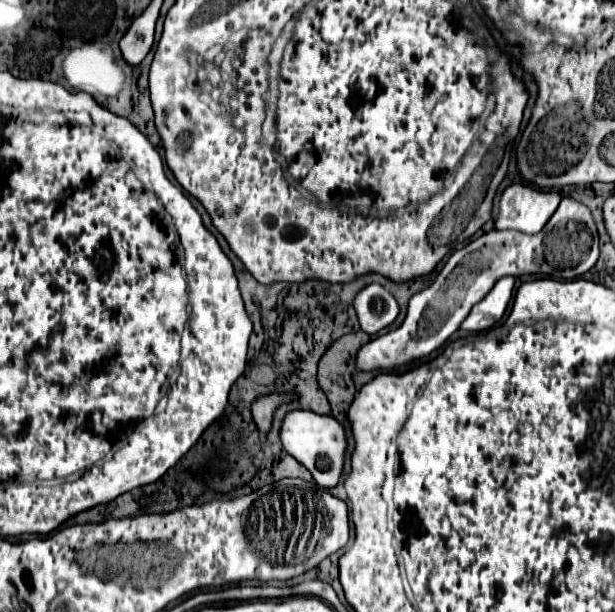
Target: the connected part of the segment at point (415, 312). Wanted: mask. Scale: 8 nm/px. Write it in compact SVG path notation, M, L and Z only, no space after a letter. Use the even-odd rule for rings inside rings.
M572 197L562 199L552 219L536 235L518 233L514 229L488 231L450 255L436 281L410 299L408 315L396 331L390 331L360 349L356 357L358 369L398 371L416 359L428 357L460 329L470 309L488 295L500 277L542 273L554 279L576 279L594 267L598 253L598 231L592 213L586 205Z

